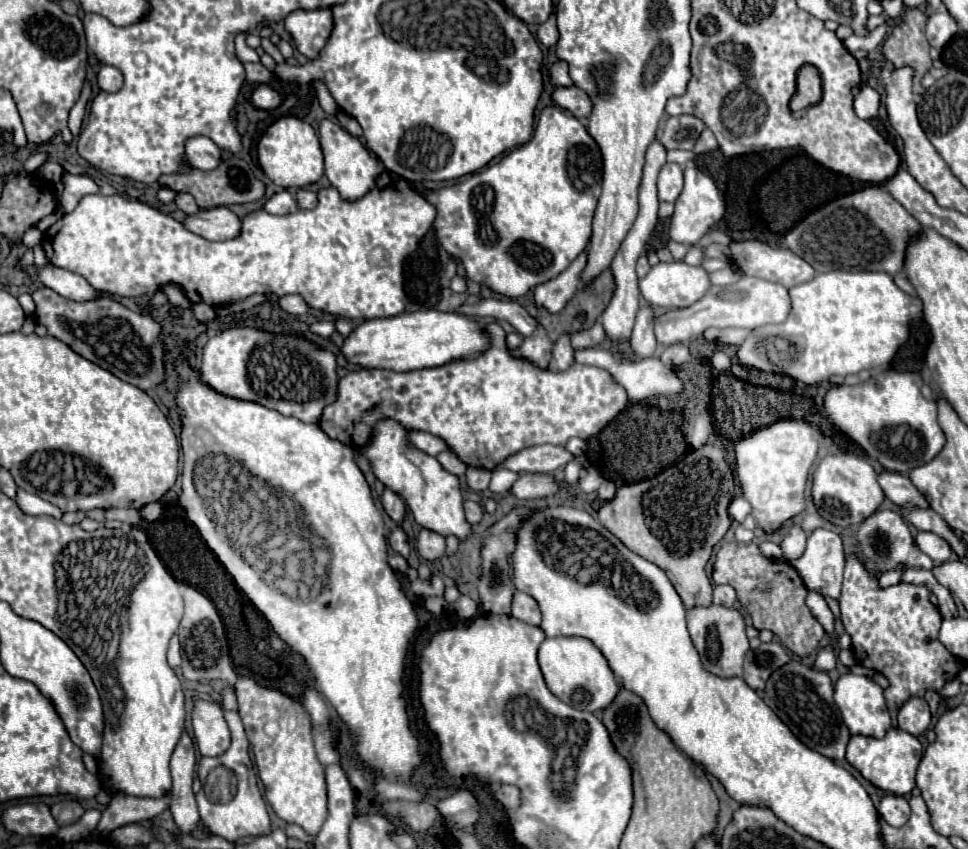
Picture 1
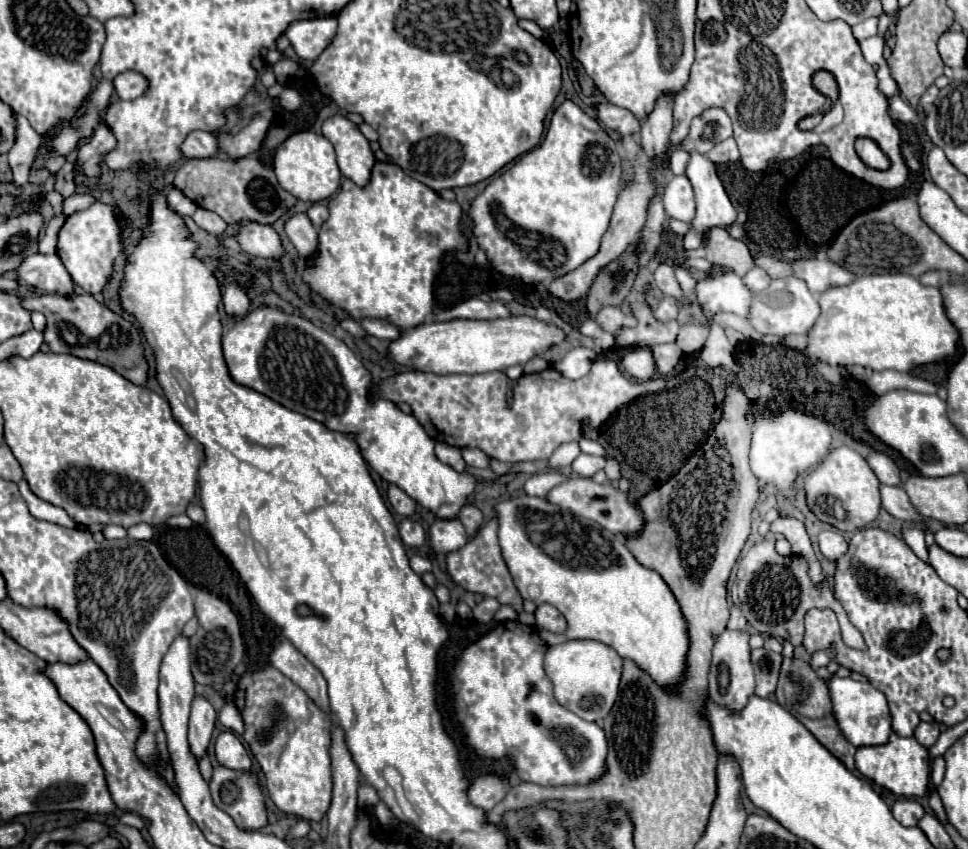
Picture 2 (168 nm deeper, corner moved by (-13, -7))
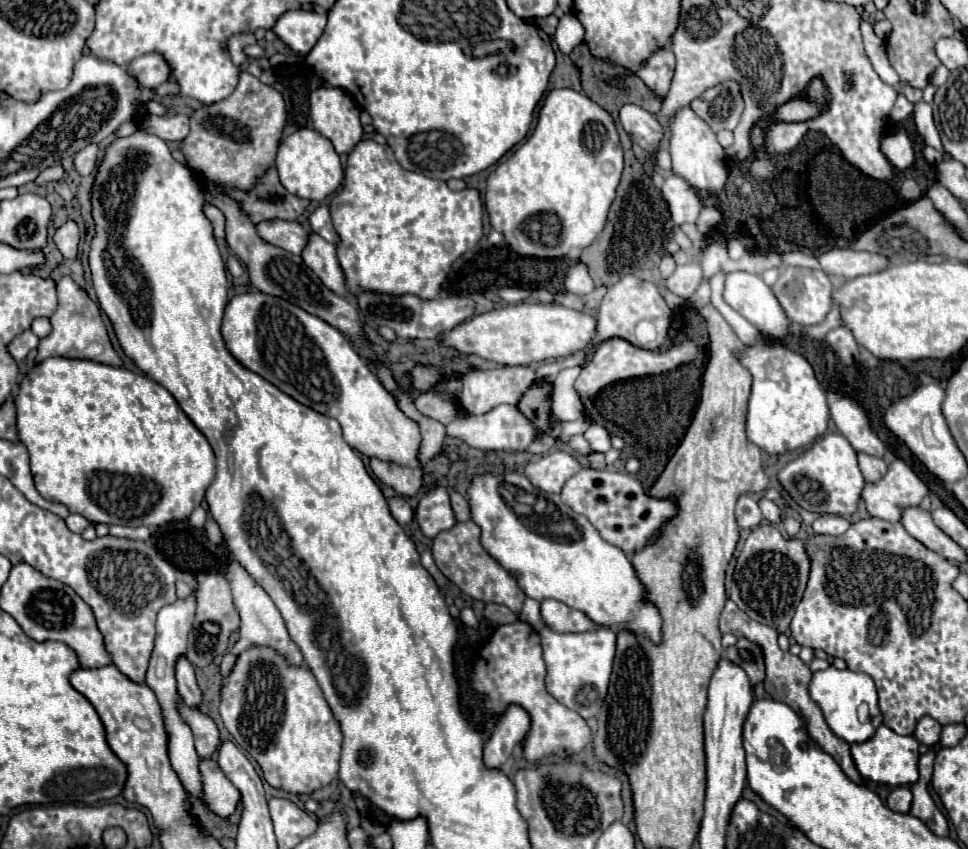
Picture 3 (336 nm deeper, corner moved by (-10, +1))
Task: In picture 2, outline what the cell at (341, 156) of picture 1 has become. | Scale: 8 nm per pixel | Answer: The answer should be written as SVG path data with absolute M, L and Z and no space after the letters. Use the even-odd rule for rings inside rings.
M337 113L323 123L321 131L335 147L341 173L357 185L365 185L369 181L375 155L359 127L343 113Z

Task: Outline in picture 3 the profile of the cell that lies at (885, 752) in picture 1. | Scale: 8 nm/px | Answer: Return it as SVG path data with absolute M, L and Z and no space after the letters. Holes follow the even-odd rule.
M880 725L876 735L870 737L864 743L852 743L852 759L860 771L862 777L872 779L876 783L886 783L892 787L900 787L900 785L914 785L918 781L918 759L920 759L920 751L918 751L918 741L912 735L896 735L890 727Z

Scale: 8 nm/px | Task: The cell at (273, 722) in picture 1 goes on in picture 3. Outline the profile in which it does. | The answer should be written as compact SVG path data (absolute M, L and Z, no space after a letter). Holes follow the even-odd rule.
M252 647L240 653L232 673L224 679L220 691L220 717L234 741L248 751L262 767L264 779L274 789L284 789L292 795L310 795L338 777L342 731L332 709L308 667L288 667L270 647Z

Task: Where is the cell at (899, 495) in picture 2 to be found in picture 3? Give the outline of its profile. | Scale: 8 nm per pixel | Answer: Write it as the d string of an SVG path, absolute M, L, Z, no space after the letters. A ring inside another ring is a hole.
M858 453L858 463L860 463L860 471L862 471L866 483L878 483L888 471L888 467L882 459L872 459L870 455Z

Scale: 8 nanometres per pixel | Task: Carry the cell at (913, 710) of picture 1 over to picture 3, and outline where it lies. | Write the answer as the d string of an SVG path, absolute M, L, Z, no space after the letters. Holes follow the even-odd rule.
M922 717L922 719L918 721L918 725L916 725L914 737L916 737L920 743L924 743L924 745L934 747L934 745L938 743L938 739L940 739L940 729L942 729L942 725L936 723L932 717Z

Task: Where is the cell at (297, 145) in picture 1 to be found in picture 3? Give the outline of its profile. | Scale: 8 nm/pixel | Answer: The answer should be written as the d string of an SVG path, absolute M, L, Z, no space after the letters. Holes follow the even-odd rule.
M298 129L286 139L280 141L276 155L276 169L280 175L280 183L308 201L322 201L332 195L342 183L342 163L332 143L322 137L316 129Z

